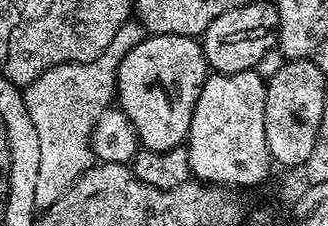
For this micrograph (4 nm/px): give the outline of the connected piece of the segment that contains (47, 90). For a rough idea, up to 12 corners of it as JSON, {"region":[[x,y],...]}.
{"region":[[130,19],[84,65],[50,67],[23,90],[38,131],[37,206],[92,168],[92,131],[116,68],[144,41]]}

